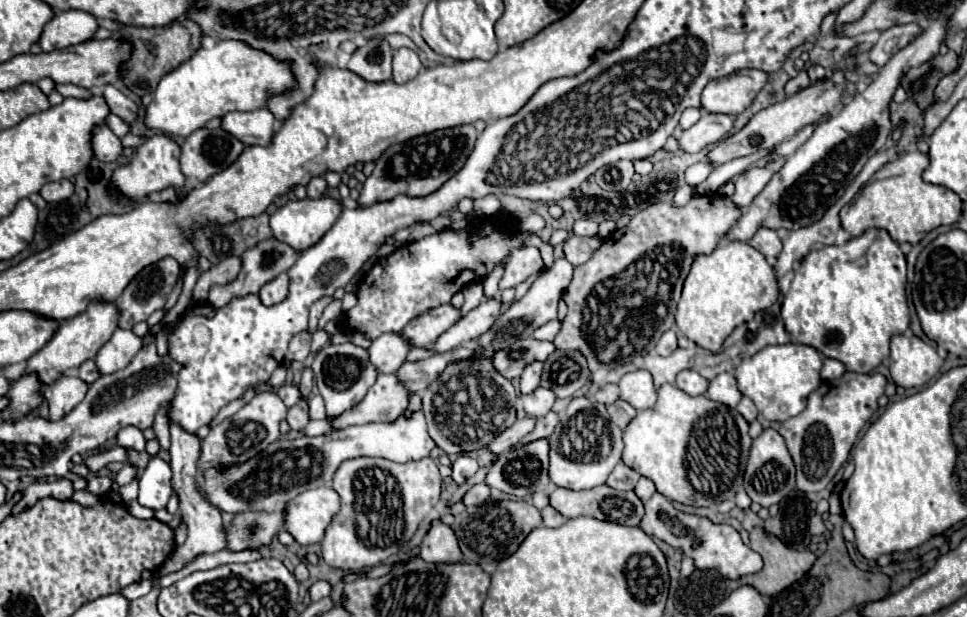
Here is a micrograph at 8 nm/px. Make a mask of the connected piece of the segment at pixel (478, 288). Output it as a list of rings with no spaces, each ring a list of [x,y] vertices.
[[[469,282],[469,286],[465,286],[465,290],[461,290],[461,294],[465,296],[465,304],[463,304],[463,312],[475,308],[481,298],[483,298],[483,284],[481,282]]]

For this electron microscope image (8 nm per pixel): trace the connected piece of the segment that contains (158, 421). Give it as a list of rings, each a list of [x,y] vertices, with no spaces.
[[[161,404],[161,408],[155,414],[155,422],[153,422],[153,430],[161,442],[161,448],[167,450],[169,448],[169,420],[165,418],[165,404]]]

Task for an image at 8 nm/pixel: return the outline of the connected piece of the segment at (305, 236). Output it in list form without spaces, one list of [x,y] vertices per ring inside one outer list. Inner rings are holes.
[[[327,196],[319,200],[291,200],[271,216],[269,224],[279,242],[289,242],[289,246],[305,252],[329,232],[339,212],[341,204]]]

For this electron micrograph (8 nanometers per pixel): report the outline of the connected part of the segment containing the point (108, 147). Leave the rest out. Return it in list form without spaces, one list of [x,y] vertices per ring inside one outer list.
[[[95,126],[93,130],[93,152],[103,162],[117,162],[123,154],[121,140],[109,130],[109,126]]]

